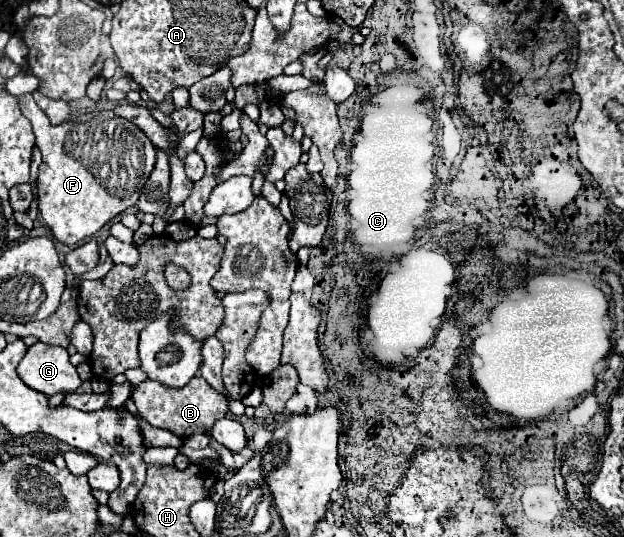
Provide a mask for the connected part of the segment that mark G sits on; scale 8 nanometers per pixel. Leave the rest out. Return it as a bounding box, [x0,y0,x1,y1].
[17,342,83,398]

